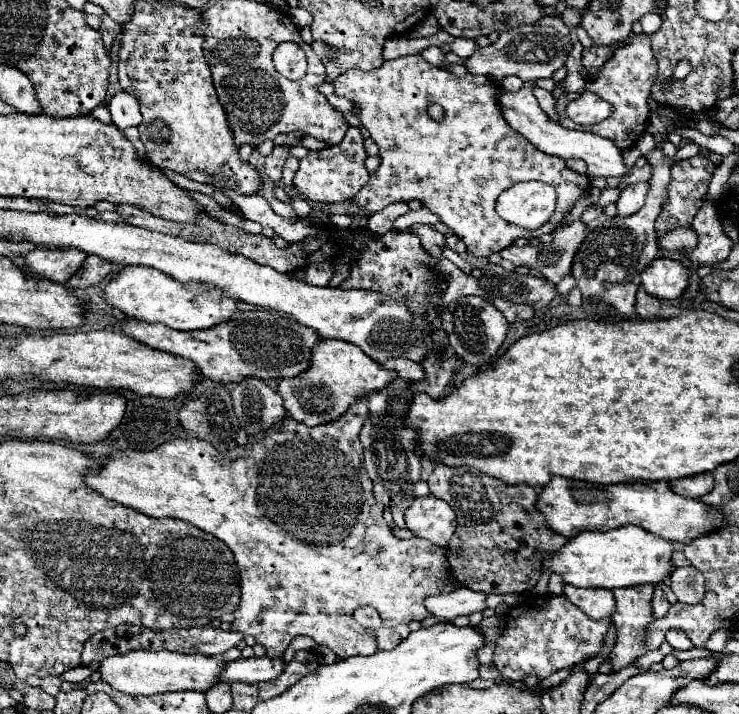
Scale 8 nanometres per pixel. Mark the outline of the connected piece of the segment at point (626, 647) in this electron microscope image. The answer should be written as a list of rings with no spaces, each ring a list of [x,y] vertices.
[[[642,584],[642,586],[632,586],[632,588],[616,588],[614,598],[616,598],[616,610],[612,614],[612,624],[618,628],[618,638],[610,656],[612,668],[620,670],[624,666],[630,666],[638,656],[646,654],[644,648],[644,628],[652,622],[652,592],[654,584]]]

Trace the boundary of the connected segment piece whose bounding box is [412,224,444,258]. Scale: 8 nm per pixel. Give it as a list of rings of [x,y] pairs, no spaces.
[[[416,224],[412,228],[412,232],[420,238],[422,246],[434,256],[434,258],[442,258],[442,252],[440,248],[444,246],[444,236],[440,232],[436,232],[432,226],[422,226],[422,224]]]

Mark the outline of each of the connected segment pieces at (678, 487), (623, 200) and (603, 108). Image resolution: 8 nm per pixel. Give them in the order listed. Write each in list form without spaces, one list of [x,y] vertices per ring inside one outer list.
[[[710,472],[696,474],[696,476],[686,476],[670,482],[670,488],[682,496],[692,496],[692,498],[702,498],[708,494],[714,486],[714,476]]]
[[[638,182],[638,184],[630,184],[622,190],[618,202],[616,202],[616,210],[620,218],[632,216],[636,214],[636,210],[640,210],[644,206],[644,198],[648,192],[648,184],[646,182]]]
[[[582,92],[580,98],[572,100],[566,106],[566,116],[572,122],[582,122],[582,124],[602,122],[612,112],[614,112],[614,108],[606,100],[600,100],[600,96],[596,96],[594,92]]]

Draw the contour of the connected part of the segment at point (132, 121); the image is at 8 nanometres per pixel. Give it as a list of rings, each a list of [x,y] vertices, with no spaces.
[[[116,92],[108,104],[108,110],[112,114],[112,122],[124,130],[130,126],[138,126],[142,122],[140,114],[140,102],[126,92]]]

